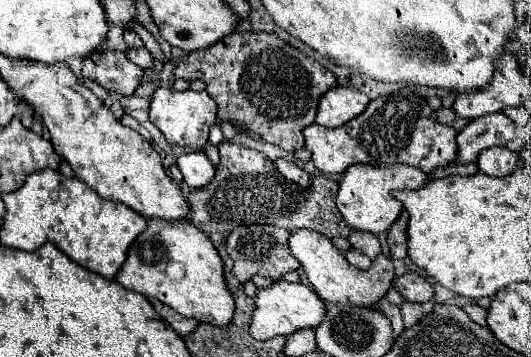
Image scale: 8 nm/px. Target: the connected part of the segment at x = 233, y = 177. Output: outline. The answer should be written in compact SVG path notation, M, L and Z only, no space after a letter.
M220 142L220 166L210 186L190 192L192 204L192 224L202 230L216 250L224 248L230 230L242 224L242 218L256 218L260 224L272 224L288 232L296 228L312 228L328 238L348 238L352 230L344 224L336 208L338 182L326 176L314 176L308 192L304 192L296 182L286 180L262 152L242 148L238 144Z

